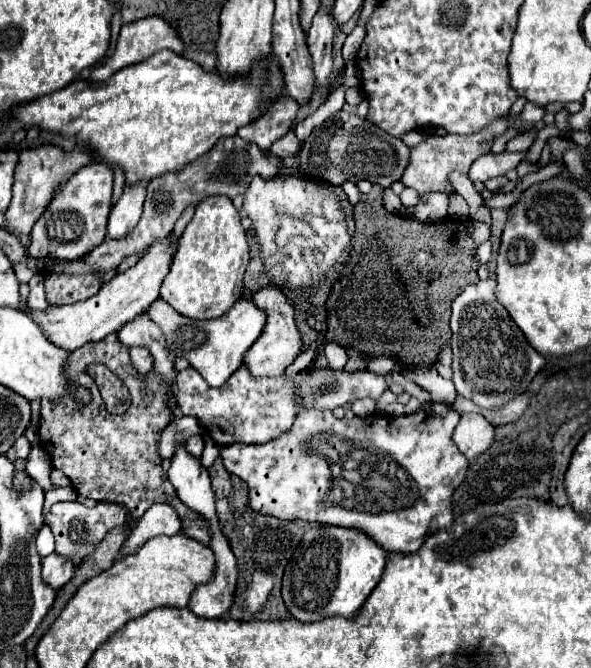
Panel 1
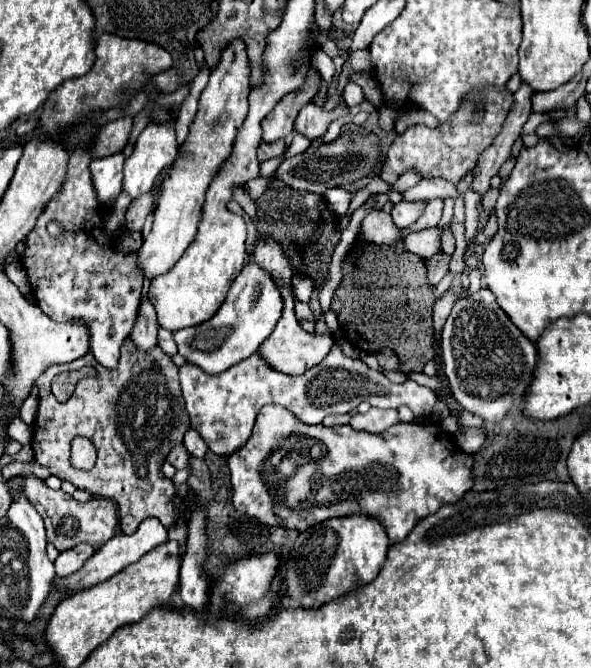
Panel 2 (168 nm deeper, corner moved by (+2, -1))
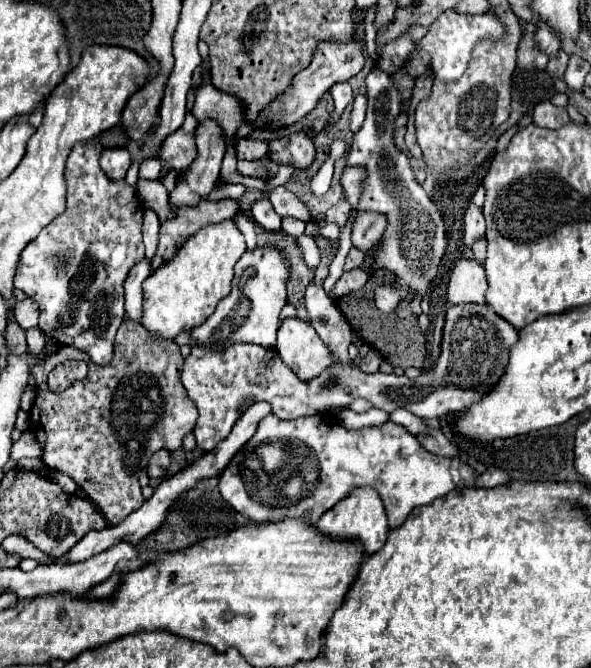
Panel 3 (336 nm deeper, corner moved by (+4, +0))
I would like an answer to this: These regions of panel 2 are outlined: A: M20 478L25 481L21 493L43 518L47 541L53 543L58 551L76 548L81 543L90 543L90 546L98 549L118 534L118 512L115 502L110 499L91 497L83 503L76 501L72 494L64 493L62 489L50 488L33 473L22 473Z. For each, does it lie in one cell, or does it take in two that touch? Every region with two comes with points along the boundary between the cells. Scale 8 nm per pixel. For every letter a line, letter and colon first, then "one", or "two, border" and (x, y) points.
A: one

